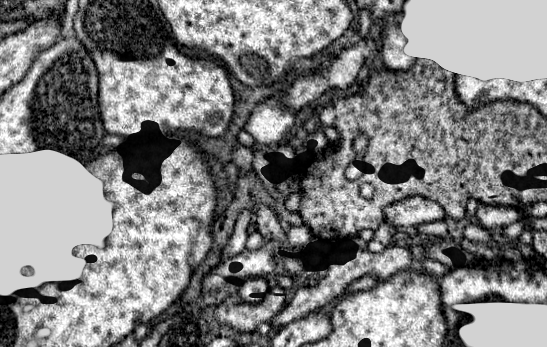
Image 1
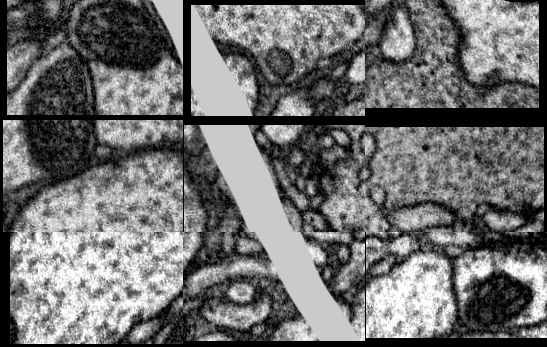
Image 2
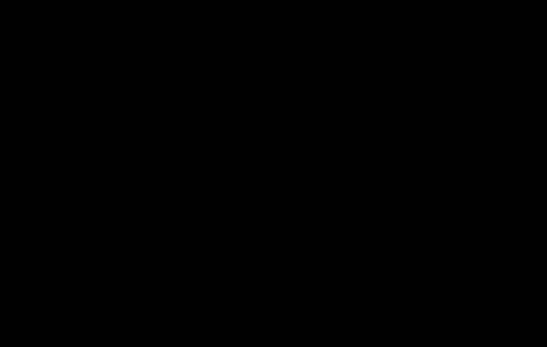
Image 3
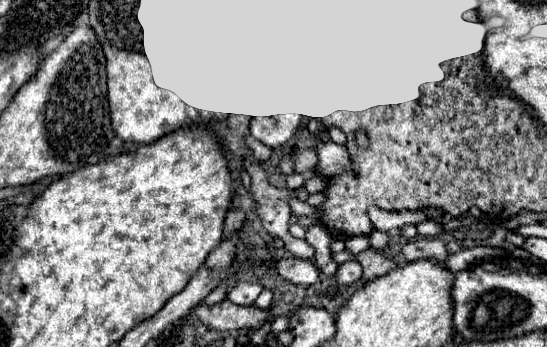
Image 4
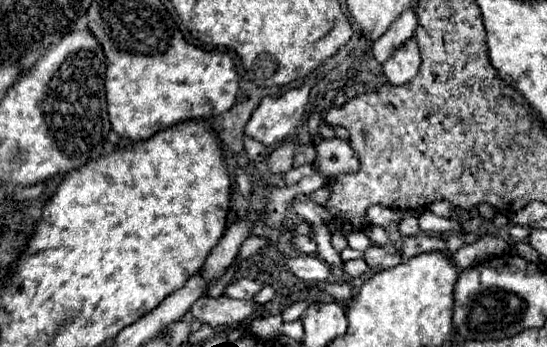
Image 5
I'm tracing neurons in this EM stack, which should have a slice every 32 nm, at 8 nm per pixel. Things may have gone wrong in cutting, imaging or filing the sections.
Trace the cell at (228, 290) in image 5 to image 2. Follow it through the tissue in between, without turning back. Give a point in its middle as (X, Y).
(240, 292)

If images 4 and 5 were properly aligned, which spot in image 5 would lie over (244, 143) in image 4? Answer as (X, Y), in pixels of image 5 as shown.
(236, 140)

